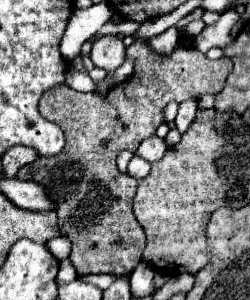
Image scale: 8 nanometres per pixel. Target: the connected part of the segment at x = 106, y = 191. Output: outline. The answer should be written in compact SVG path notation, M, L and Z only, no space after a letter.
M136 39L126 55L128 59L136 59L134 77L112 87L108 97L78 93L68 85L44 93L40 113L64 131L66 145L56 157L38 157L18 171L18 179L40 183L58 203L58 225L62 235L72 241L70 259L80 275L130 275L142 261L146 235L132 213L132 197L138 181L118 171L118 153L124 149L136 151L144 139L152 137L156 127L166 121L164 107L170 101L182 103L192 97L200 99L206 93L216 95L232 71L228 57L210 61L204 53L188 45L178 45L170 57L160 57L146 41Z

